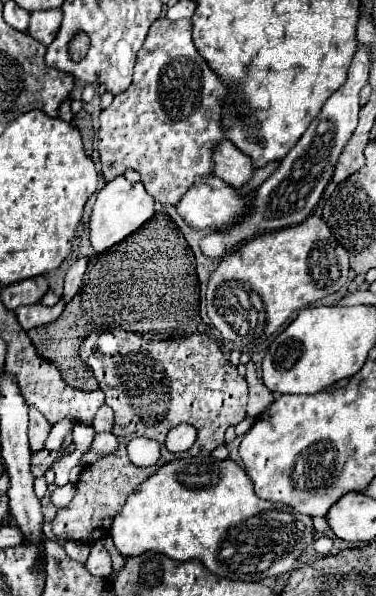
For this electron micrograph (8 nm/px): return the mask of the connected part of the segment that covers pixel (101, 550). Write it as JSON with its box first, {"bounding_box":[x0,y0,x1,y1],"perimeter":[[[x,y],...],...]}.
{"bounding_box":[85,542,111,578],"perimeter":[[[95,542],[89,546],[91,548],[91,554],[85,562],[87,570],[93,574],[93,576],[99,576],[99,578],[107,578],[111,574],[111,558],[109,558],[109,552],[105,550],[105,546],[101,542]]]}

